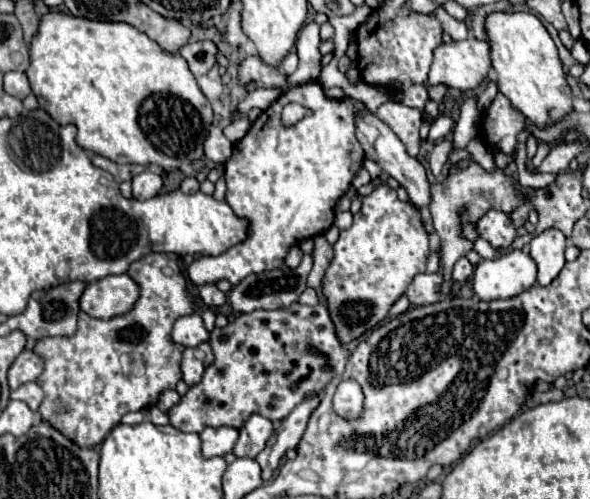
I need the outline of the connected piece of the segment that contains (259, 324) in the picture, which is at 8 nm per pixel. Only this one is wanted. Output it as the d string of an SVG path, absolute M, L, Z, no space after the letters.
M294 303L288 309L264 311L256 309L252 313L244 313L236 317L236 321L224 329L214 329L210 333L210 345L214 351L214 363L204 371L204 377L198 385L190 387L190 391L182 397L182 401L168 411L170 423L180 431L196 431L200 433L204 427L234 427L242 429L246 417L258 413L270 421L282 421L290 415L290 411L308 395L320 393L332 377L344 373L348 351L336 339L334 325L330 321L328 309L324 303L314 307Z

